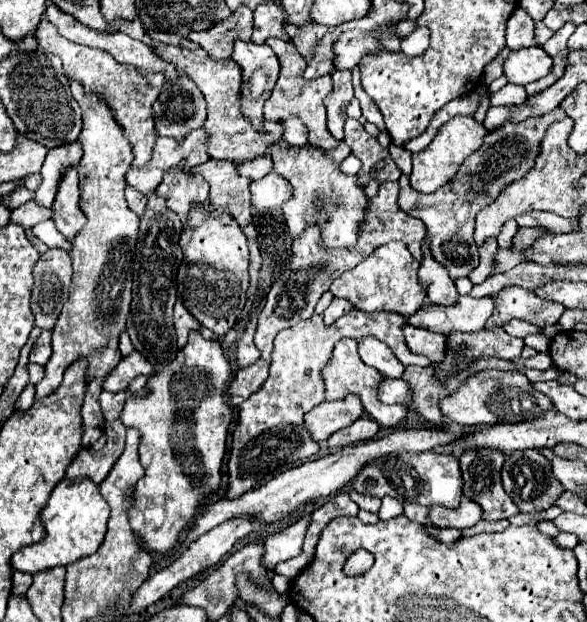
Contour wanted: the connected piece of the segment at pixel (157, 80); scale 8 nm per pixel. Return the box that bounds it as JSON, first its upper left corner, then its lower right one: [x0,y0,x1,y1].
[36,19,165,167]

